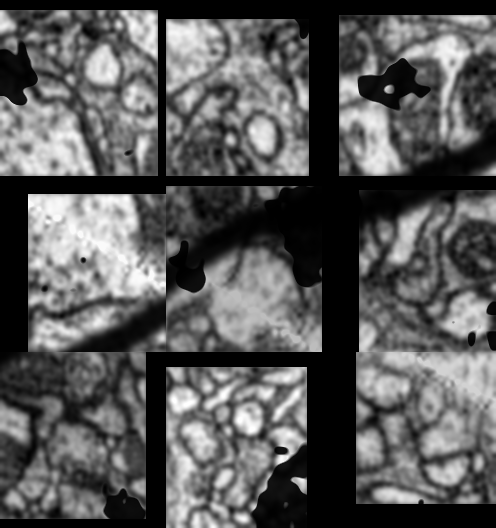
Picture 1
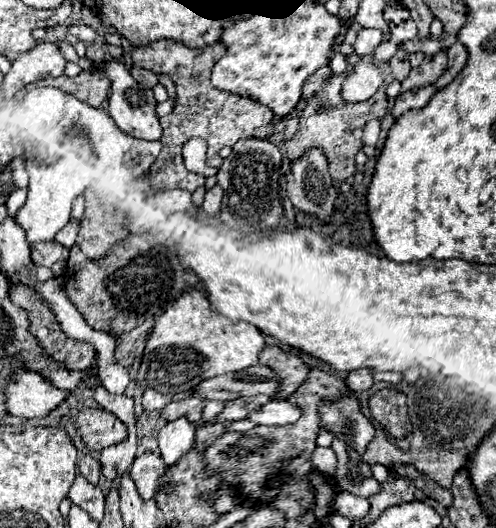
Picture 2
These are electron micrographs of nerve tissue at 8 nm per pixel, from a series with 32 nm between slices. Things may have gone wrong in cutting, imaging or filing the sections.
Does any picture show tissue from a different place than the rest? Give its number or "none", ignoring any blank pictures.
none

